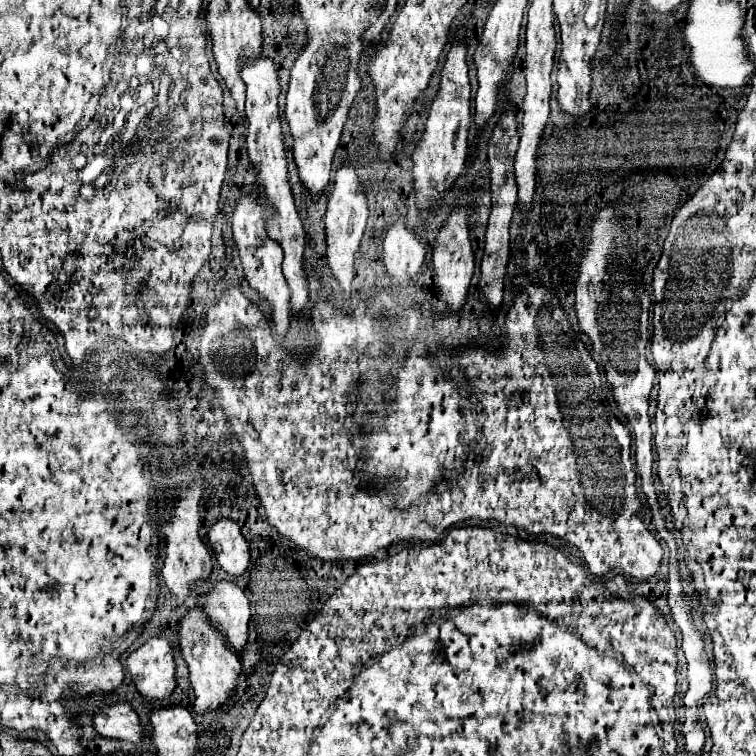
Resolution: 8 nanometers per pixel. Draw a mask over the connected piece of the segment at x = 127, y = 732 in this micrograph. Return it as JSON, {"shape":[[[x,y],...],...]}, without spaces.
{"shape":[[[115,703],[109,711],[97,713],[93,717],[93,725],[101,737],[107,739],[121,739],[135,745],[135,749],[141,753],[143,747],[143,725],[139,721],[139,715],[133,711],[129,703]]]}

